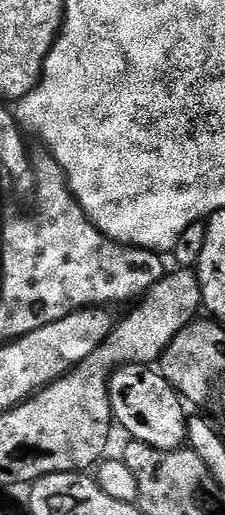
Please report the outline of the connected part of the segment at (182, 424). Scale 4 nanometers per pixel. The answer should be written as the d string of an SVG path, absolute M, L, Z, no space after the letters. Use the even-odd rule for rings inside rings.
M145 365L143 367L118 367L112 372L112 377L108 381L108 396L112 406L113 420L119 426L121 423L132 434L129 436L135 442L145 443L165 453L181 450L188 441L188 420L190 418L189 412L184 412L185 400L174 386L171 378L165 377L159 370L157 370L158 372L152 370L156 369Z

